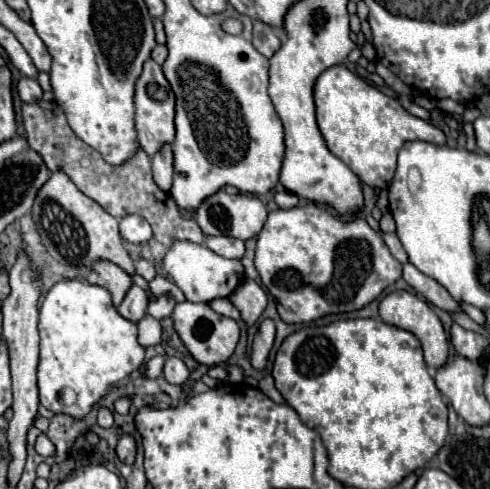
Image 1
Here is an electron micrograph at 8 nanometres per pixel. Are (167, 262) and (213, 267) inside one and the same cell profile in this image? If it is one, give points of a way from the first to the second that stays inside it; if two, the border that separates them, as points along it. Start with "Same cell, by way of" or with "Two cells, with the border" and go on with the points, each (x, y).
Same cell, by way of (200, 264), (212, 266)

